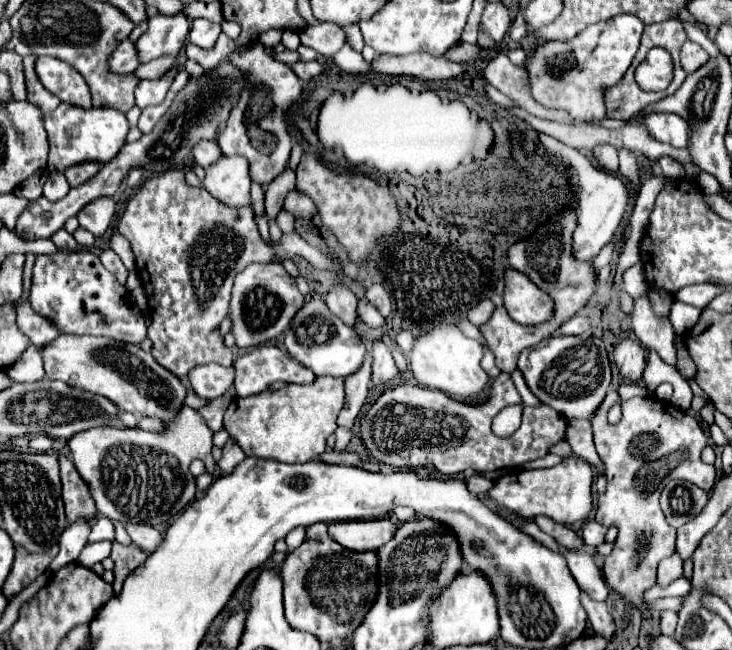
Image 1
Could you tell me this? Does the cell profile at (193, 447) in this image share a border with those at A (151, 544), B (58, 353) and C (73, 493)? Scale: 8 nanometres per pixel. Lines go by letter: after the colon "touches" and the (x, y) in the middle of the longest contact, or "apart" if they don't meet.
A: touches (145, 523)
B: touches (176, 415)
C: touches (86, 483)

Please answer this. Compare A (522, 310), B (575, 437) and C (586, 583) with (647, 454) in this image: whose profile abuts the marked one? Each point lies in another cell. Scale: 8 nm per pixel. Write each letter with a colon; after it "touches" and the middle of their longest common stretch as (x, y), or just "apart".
A: apart
B: touches (595, 447)
C: touches (605, 579)

